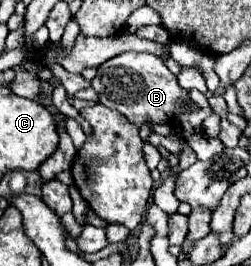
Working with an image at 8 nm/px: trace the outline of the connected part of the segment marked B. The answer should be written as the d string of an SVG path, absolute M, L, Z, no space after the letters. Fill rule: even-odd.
M134 51L116 55L110 61L102 63L98 67L98 75L92 81L92 87L96 89L102 105L120 111L134 125L142 125L144 121L150 121L152 125L166 121L172 123L174 117L182 111L178 107L178 99L188 95L188 91L178 85L176 75L170 73L170 69L160 57L150 53L134 53Z

